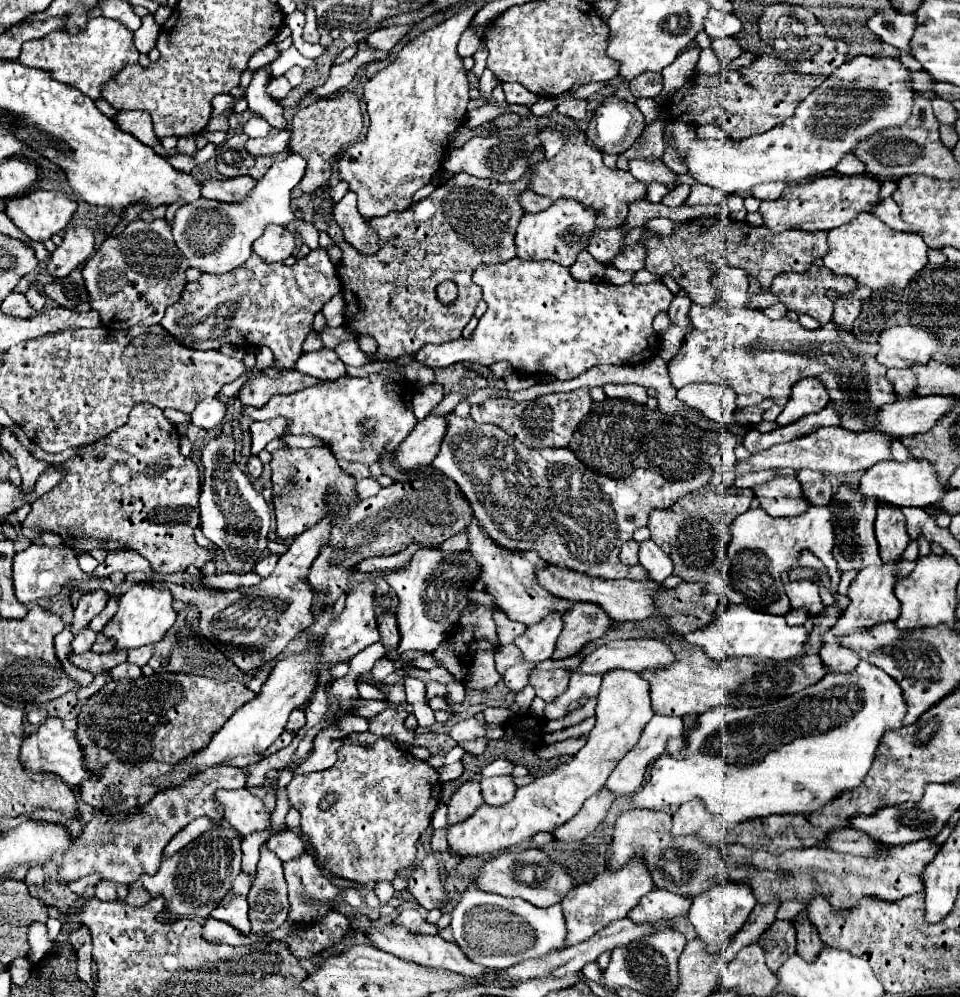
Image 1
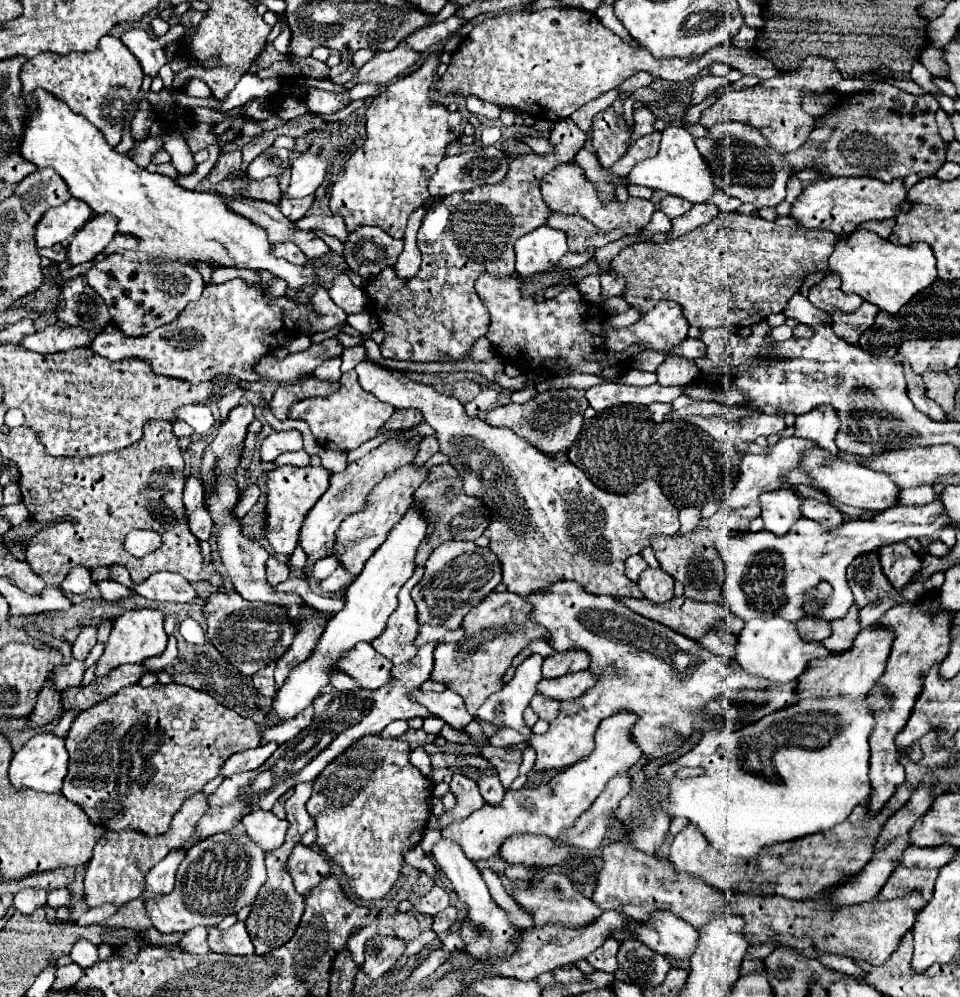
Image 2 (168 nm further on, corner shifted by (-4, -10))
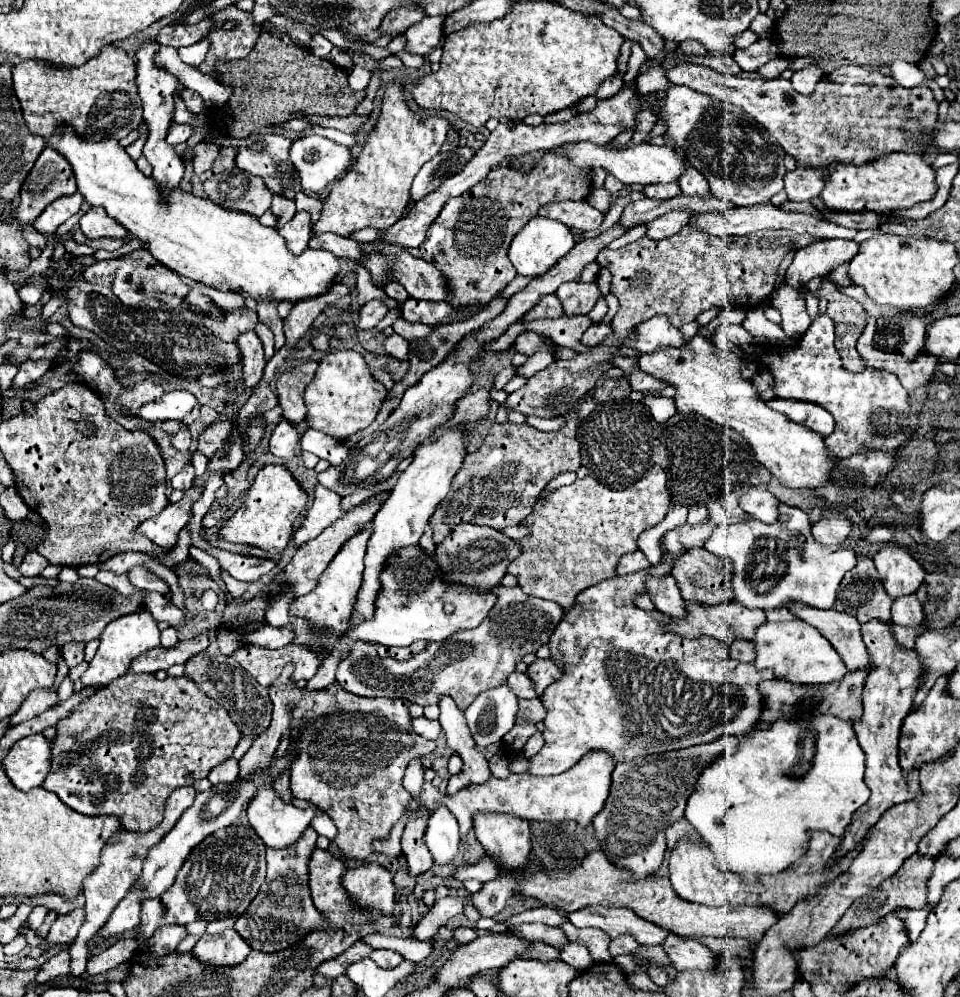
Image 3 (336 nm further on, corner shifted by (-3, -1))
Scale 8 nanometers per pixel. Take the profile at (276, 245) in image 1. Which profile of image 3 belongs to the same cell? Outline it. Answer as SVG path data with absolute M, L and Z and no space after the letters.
M295 213L295 217L287 225L283 225L279 229L279 233L285 239L291 253L295 253L295 255L303 253L303 249L307 249L307 243L311 239L309 215L307 213Z

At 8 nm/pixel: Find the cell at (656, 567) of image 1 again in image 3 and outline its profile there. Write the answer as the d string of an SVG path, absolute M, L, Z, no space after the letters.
M649 575L645 581L647 593L651 597L651 601L655 603L655 609L673 617L683 617L685 609L683 609L683 597L679 593L679 587L675 583L675 579L671 575L663 575L663 577L653 577Z

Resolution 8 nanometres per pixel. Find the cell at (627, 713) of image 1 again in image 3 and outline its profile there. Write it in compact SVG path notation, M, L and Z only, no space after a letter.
M589 751L587 755L583 755L579 763L575 763L571 769L567 769L561 775L535 777L521 773L521 775L511 775L507 779L491 779L483 785L471 785L469 789L461 789L453 797L443 795L431 781L425 781L421 795L409 801L407 811L416 810L419 805L425 805L427 809L433 811L437 809L437 805L443 805L455 815L461 835L473 831L473 815L479 811L509 813L527 821L531 819L551 819L553 823L575 821L581 827L587 827L605 805L611 787L613 769L615 769L615 759L607 751Z

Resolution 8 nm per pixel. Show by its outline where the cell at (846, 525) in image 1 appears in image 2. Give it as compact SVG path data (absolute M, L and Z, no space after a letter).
M876 552L868 556L860 556L856 558L856 562L850 564L848 586L854 594L854 604L858 606L858 610L878 602L880 598L884 598L884 594L892 598L892 584L884 576Z

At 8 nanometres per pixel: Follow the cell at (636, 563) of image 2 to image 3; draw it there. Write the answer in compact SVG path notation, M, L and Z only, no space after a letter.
M637 549L633 553L627 553L621 557L619 565L617 565L617 575L629 575L629 573L639 573L643 569L649 567L647 557Z

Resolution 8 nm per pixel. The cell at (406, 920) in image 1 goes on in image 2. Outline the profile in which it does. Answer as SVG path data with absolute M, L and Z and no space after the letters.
M374 936L364 944L364 964L362 972L372 980L382 978L382 974L400 958L406 942L392 936Z

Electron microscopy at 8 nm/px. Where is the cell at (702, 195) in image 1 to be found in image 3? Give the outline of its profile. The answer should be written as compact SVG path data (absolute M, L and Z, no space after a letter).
M677 209L677 211L669 211L653 221L647 223L647 235L651 239L665 239L675 235L685 223L689 223L689 219L693 217L693 211L685 211L685 209Z

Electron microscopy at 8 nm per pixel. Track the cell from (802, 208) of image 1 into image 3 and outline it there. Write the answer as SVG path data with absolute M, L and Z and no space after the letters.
M891 153L863 167L861 165L831 165L819 199L823 201L827 211L891 213L891 211L909 209L921 201L927 201L935 195L935 191L937 191L935 173L929 161L915 155L907 155L907 153Z

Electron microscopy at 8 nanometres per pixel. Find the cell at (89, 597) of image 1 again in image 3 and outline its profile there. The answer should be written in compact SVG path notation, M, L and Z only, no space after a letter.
M69 641L63 645L63 657L69 667L75 667L83 661L83 649L85 649L85 643L77 643L77 641Z

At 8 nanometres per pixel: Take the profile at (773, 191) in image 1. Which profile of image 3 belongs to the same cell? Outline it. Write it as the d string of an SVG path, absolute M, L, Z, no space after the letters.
M801 169L785 175L785 191L789 201L811 201L823 189L827 169Z

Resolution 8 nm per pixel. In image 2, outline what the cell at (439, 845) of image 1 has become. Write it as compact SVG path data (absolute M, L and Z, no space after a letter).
M454 774L452 782L450 782L450 792L456 796L456 806L450 812L444 812L438 820L442 824L442 828L446 824L450 824L452 820L462 820L466 816L470 816L474 810L478 810L480 806L484 806L484 798L480 796L478 784L476 780L464 776L464 774Z

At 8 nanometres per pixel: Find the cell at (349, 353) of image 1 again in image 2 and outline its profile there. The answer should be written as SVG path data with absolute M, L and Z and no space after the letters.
M366 360L356 366L356 372L360 378L360 386L366 392L374 394L378 400L388 402L394 408L420 410L424 420L438 432L440 450L450 456L450 464L462 476L464 492L482 498L490 506L494 518L484 536L490 538L490 550L502 562L502 582L510 592L528 596L536 590L550 590L554 582L574 580L592 594L638 598L638 584L630 582L624 574L624 562L628 554L642 552L650 544L652 536L672 536L680 528L678 508L664 496L658 482L646 480L630 494L608 494L606 490L594 486L594 482L572 462L568 462L568 466L554 464L554 458L544 456L512 430L494 428L480 418L470 418L456 398L442 396L432 386L414 382L398 370L390 370Z

